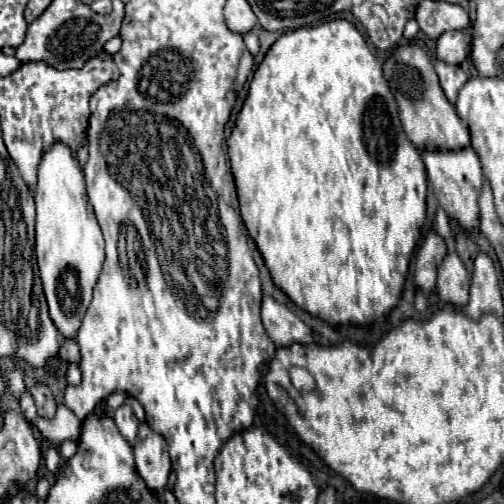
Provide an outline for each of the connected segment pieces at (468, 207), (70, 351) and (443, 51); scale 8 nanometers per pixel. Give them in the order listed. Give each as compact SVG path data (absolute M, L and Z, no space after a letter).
M473 148L451 150L451 152L423 152L423 162L427 170L427 178L431 186L435 186L435 196L441 208L449 214L449 218L457 220L465 230L473 230L479 226L479 192L483 186L483 168L479 156Z
M63 338L59 352L61 352L61 358L67 360L67 363L80 362L80 348L77 346L77 340L73 338Z
M463 30L445 32L437 38L437 58L447 64L461 64L469 56L469 38Z

